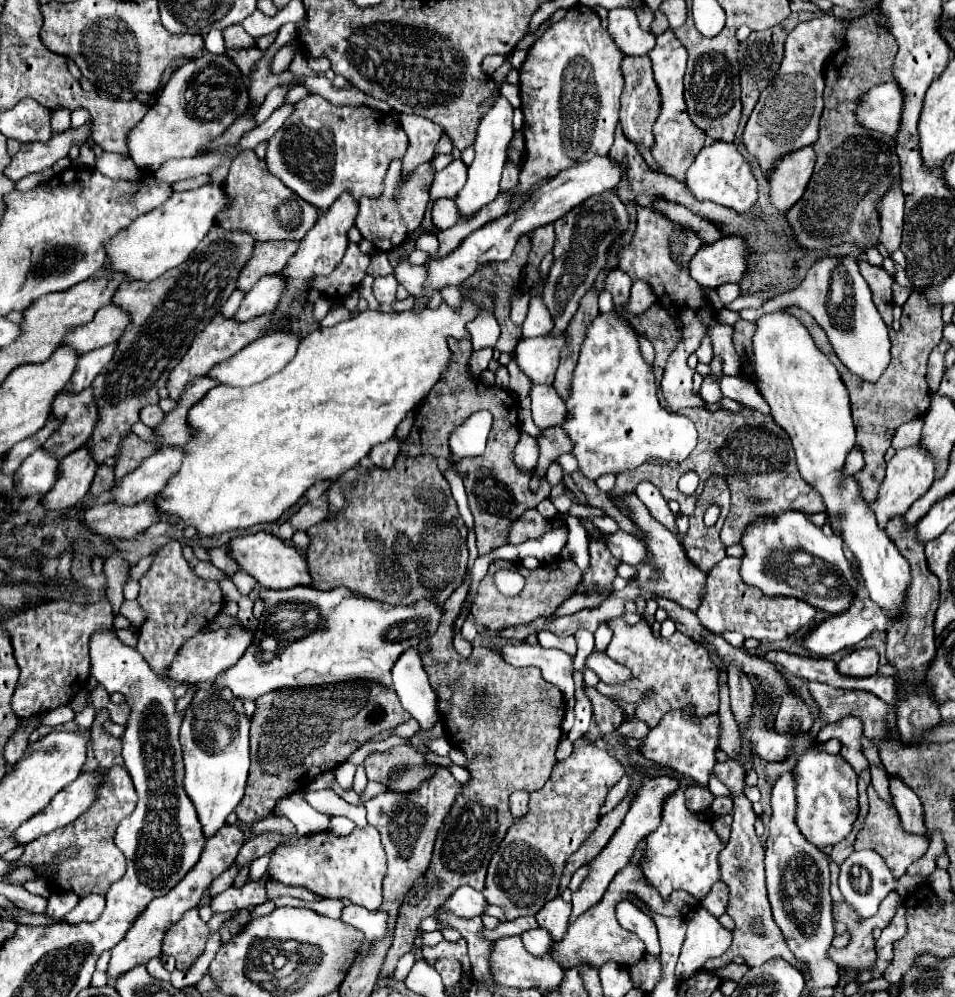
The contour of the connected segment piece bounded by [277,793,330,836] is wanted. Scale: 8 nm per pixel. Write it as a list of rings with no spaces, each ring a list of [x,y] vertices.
[[[301,793],[285,797],[285,801],[279,801],[277,807],[279,811],[283,811],[283,815],[293,813],[289,821],[295,825],[297,836],[326,831],[329,827],[330,818],[305,803]]]

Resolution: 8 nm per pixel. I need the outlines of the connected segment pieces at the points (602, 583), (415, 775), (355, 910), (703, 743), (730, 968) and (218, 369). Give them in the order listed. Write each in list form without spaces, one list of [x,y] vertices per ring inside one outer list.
[[[589,541],[589,569],[581,575],[579,585],[575,587],[575,593],[611,593],[613,591],[613,579],[617,577],[617,567],[621,561],[617,561],[611,551],[605,547],[603,541]]]
[[[397,745],[385,753],[371,753],[365,759],[367,779],[379,781],[387,791],[411,793],[425,779],[433,777],[439,765],[427,765],[423,755],[409,745]]]
[[[349,905],[343,909],[341,919],[347,925],[353,925],[365,933],[365,941],[361,945],[359,957],[365,955],[365,951],[373,945],[375,939],[383,939],[383,935],[387,933],[387,913],[381,911],[369,911],[359,905]]]
[[[669,711],[661,717],[661,721],[649,729],[649,733],[641,739],[639,751],[661,765],[667,765],[683,775],[693,777],[699,785],[709,783],[709,775],[715,767],[715,753],[719,749],[719,737],[721,737],[721,721],[719,715],[709,717],[685,717],[683,711]]]
[[[729,963],[729,965],[725,965],[725,967],[719,967],[719,969],[715,969],[715,975],[717,977],[721,977],[721,979],[731,979],[731,981],[739,981],[743,975],[745,975],[745,971],[747,971],[749,967],[747,965],[737,965],[737,963]]]
[[[269,333],[269,335],[263,335],[263,337],[255,339],[253,343],[249,343],[247,347],[243,347],[237,355],[217,363],[207,373],[207,377],[217,381],[219,385],[227,385],[227,387],[249,387],[249,385],[261,383],[263,379],[279,373],[293,359],[293,353],[297,351],[299,341],[301,339],[297,335],[293,335],[293,333]]]

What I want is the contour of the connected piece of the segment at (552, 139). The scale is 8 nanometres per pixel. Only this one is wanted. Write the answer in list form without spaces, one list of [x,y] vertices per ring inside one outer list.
[[[581,5],[571,7],[567,17],[553,23],[531,49],[519,69],[521,109],[525,113],[525,165],[519,173],[519,183],[511,191],[501,191],[473,221],[459,221],[455,227],[437,231],[439,253],[433,257],[449,255],[471,231],[505,215],[515,195],[525,195],[541,179],[555,177],[559,171],[589,161],[595,155],[607,155],[613,145],[613,133],[619,123],[619,95],[623,89],[623,55],[617,53],[597,13]]]

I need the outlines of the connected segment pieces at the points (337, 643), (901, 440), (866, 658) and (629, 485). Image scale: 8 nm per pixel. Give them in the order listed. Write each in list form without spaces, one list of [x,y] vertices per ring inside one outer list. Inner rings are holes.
[[[261,587],[259,597],[265,607],[253,643],[231,669],[215,679],[215,685],[225,685],[235,697],[243,699],[257,699],[283,687],[311,687],[361,679],[391,689],[391,667],[397,657],[421,643],[429,633],[435,633],[441,619],[439,605],[429,599],[407,607],[393,607],[361,597],[345,587],[331,591],[313,587],[273,591]],[[267,641],[273,645],[271,649],[263,645]]]
[[[920,417],[901,425],[894,433],[891,446],[898,450],[917,444],[923,429],[923,419]]]
[[[861,647],[845,655],[837,667],[849,677],[871,677],[879,669],[879,653],[873,647]]]
[[[701,409],[701,419],[693,419],[693,423],[699,431],[697,453],[691,453],[679,467],[635,469],[633,473],[617,475],[615,487],[607,497],[623,515],[629,515],[629,511],[625,511],[627,505],[623,503],[623,495],[635,493],[635,487],[641,481],[651,481],[667,501],[675,499],[681,505],[683,515],[691,515],[701,491],[697,489],[697,493],[691,497],[677,491],[677,481],[687,471],[695,471],[701,477],[701,485],[713,473],[721,473],[729,481],[731,511],[721,529],[723,545],[737,545],[741,539],[741,533],[745,531],[745,525],[749,525],[753,517],[777,515],[785,509],[799,509],[805,515],[825,511],[825,505],[821,503],[821,495],[813,487],[809,487],[797,471],[789,435],[771,417],[763,415],[761,411],[749,411],[749,409],[743,409],[743,413],[731,413],[731,411],[711,413]],[[727,441],[729,441],[729,447],[725,447]]]

